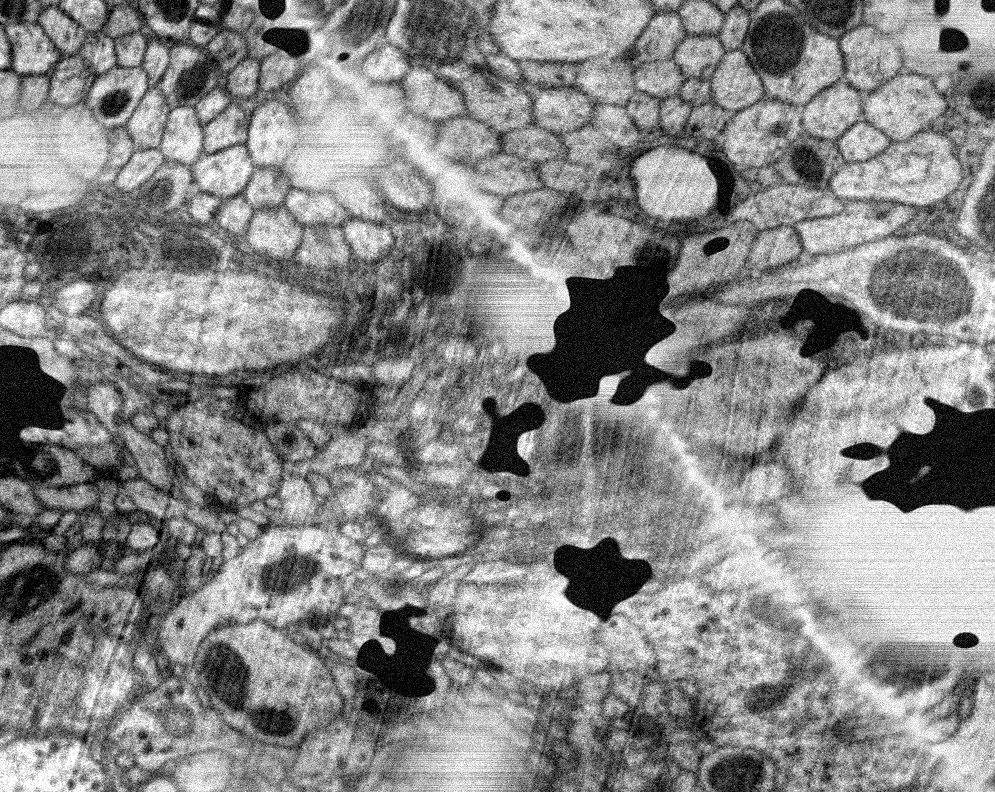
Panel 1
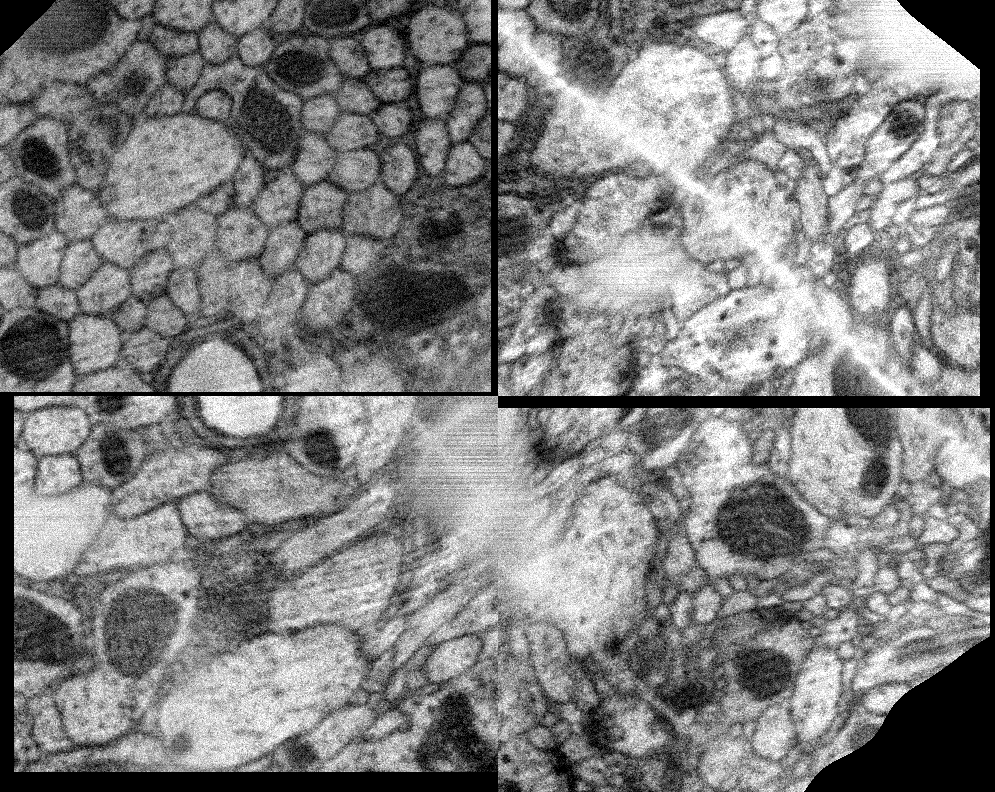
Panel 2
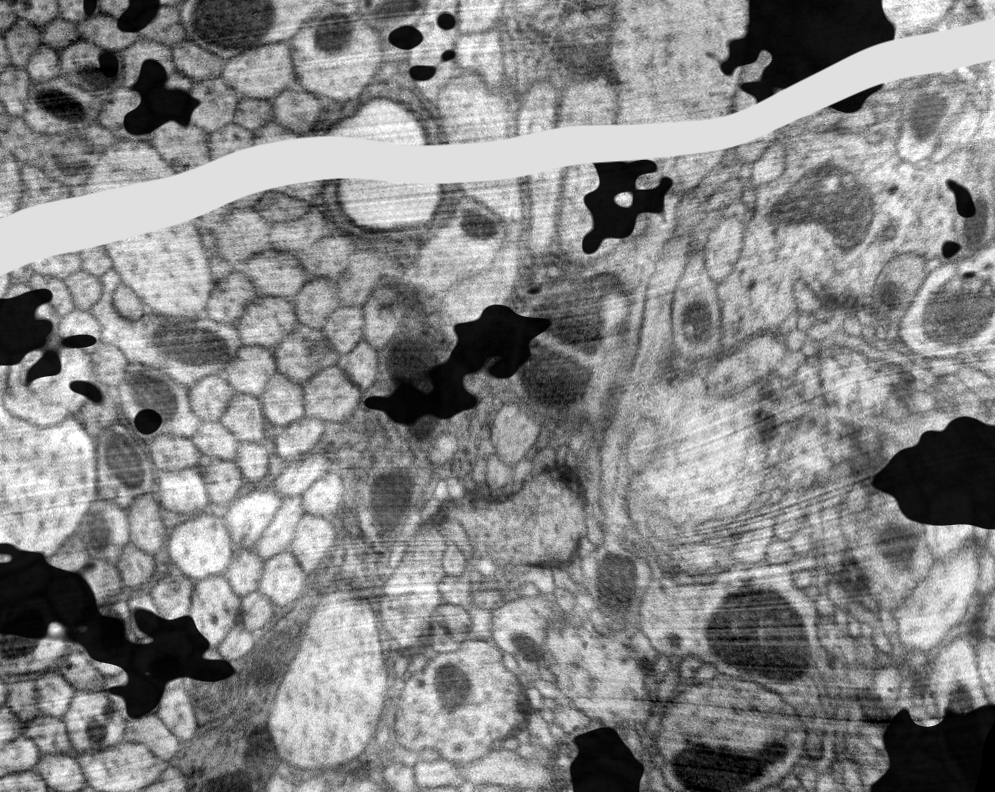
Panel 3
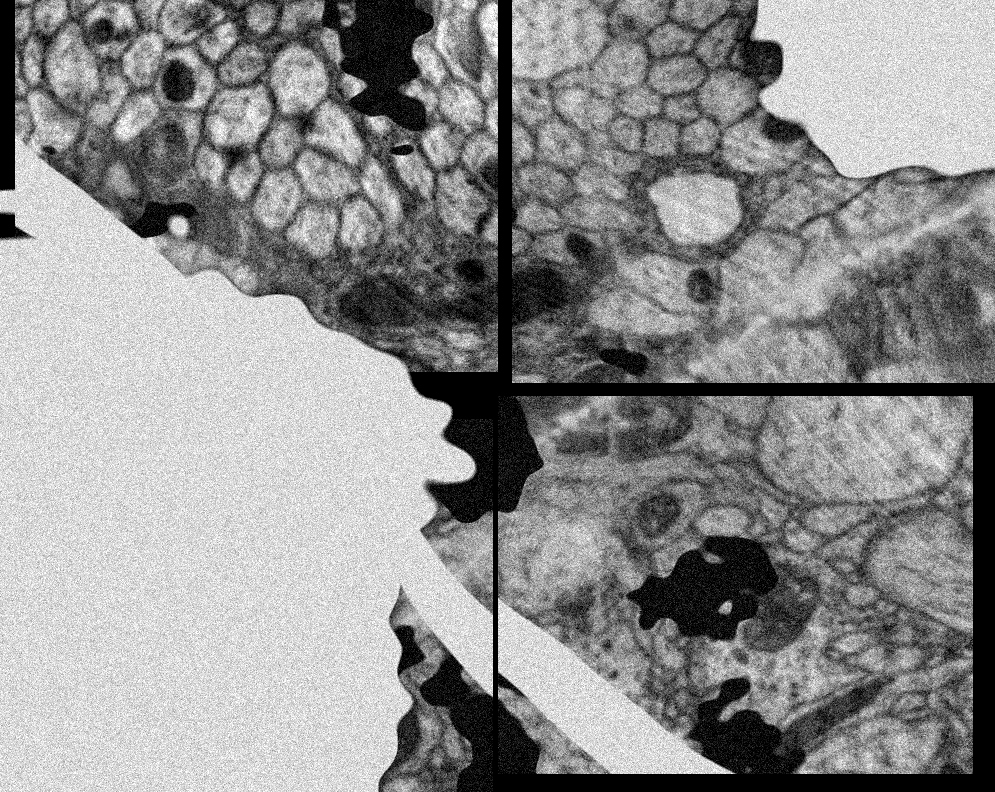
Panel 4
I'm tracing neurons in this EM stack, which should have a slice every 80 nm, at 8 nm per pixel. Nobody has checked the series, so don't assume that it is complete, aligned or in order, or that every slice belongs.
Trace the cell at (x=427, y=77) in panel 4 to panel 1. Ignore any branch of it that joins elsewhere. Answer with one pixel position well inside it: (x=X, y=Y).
(x=387, y=64)

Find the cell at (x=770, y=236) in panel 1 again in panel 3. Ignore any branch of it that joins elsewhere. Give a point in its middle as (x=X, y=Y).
(x=483, y=52)

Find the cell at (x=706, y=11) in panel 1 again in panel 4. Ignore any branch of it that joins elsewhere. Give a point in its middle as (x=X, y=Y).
(x=668, y=41)

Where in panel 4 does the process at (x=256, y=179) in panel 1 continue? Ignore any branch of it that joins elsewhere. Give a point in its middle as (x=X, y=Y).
(x=282, y=143)

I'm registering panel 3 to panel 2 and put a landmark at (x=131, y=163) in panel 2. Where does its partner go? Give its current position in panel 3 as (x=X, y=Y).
(x=109, y=170)

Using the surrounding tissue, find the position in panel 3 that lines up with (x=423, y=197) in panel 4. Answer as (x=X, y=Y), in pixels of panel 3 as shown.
(x=324, y=433)

